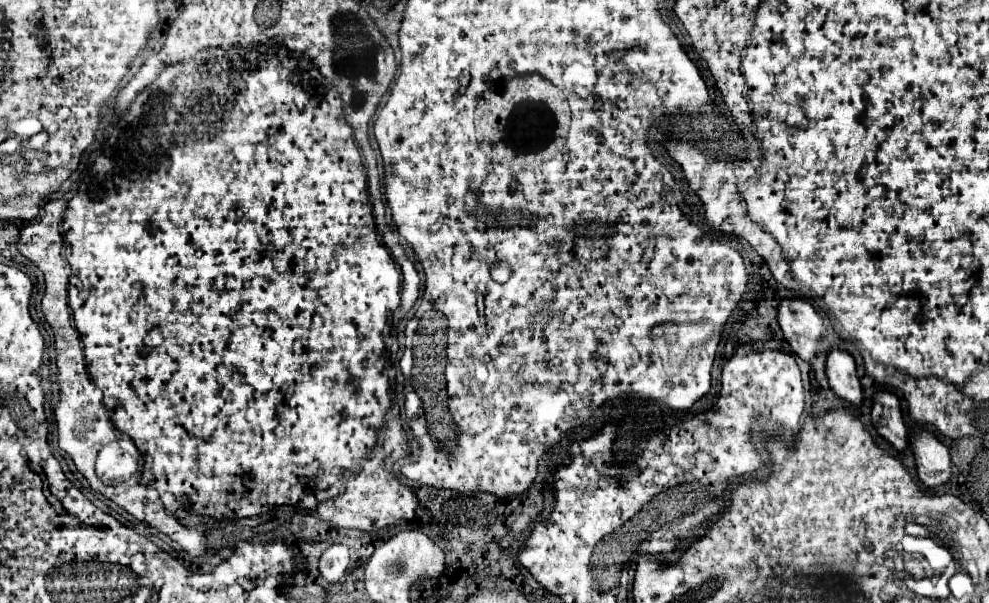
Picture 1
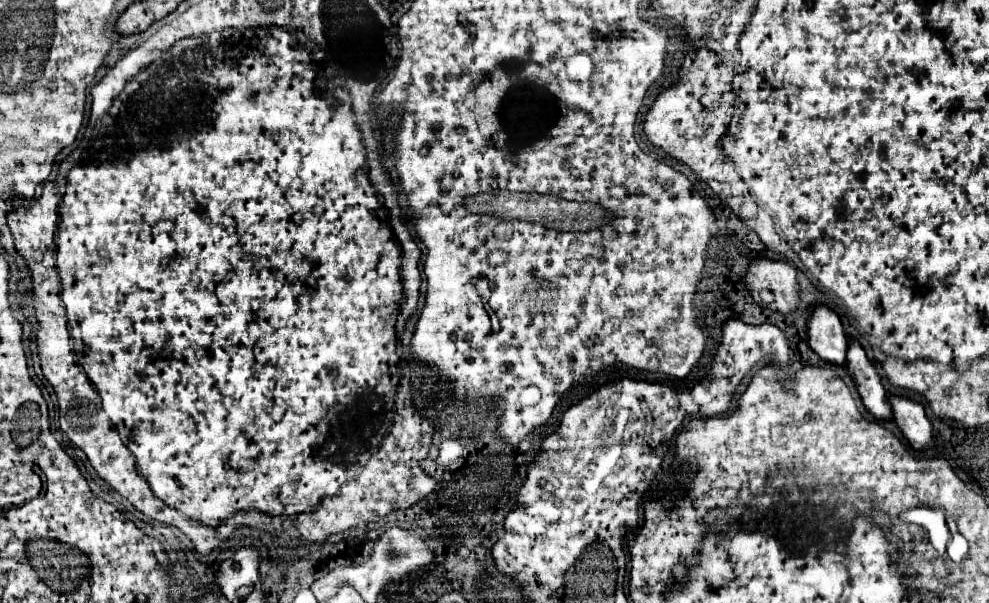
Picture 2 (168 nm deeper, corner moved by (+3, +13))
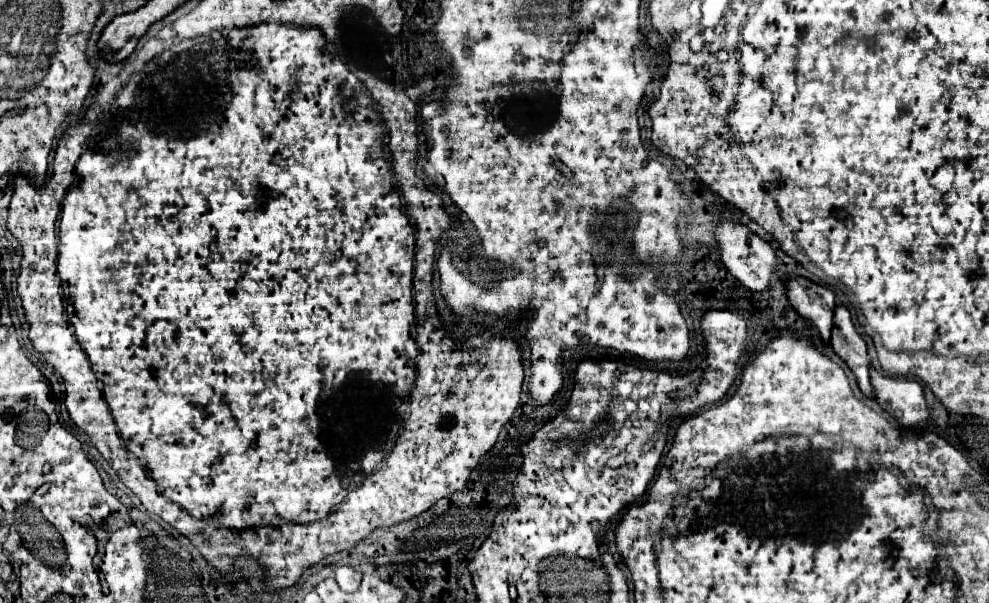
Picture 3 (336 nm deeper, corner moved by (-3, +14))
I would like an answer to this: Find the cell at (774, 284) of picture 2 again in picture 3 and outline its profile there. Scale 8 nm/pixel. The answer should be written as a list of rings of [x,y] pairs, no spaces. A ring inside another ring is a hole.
[[[722,221],[716,229],[716,239],[722,251],[722,261],[726,265],[726,269],[752,293],[762,293],[770,287],[770,275],[776,273],[778,269],[778,257],[776,251],[762,241],[760,237],[752,235],[748,231],[748,227],[744,225],[734,225],[732,221]]]

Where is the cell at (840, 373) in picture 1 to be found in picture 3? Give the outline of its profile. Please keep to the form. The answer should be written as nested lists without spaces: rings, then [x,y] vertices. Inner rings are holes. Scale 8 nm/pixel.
[[[790,277],[788,297],[792,307],[814,325],[824,343],[830,341],[830,331],[834,325],[834,293],[822,285],[816,285],[804,277]]]

